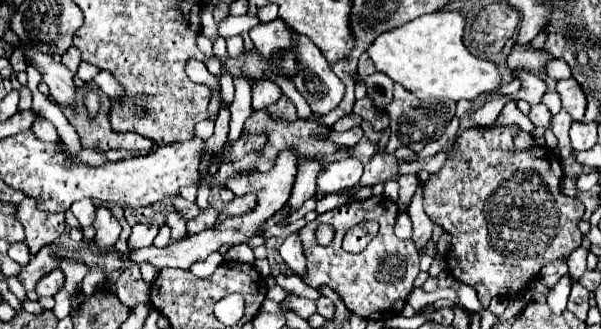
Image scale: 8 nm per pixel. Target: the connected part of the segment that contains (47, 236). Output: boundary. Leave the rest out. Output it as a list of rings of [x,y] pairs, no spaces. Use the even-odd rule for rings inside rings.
[[[26,198],[22,204],[18,204],[18,218],[26,228],[26,242],[32,254],[36,254],[42,246],[54,242],[66,228],[64,214],[40,210],[34,198]]]

